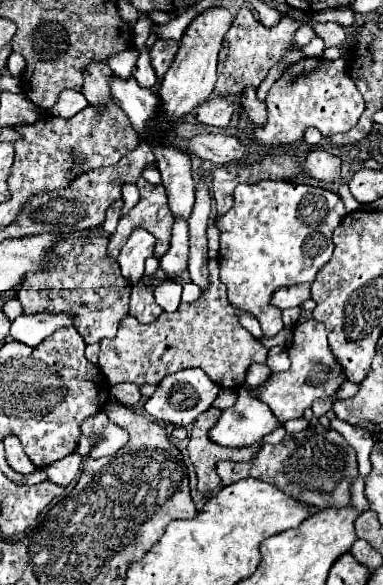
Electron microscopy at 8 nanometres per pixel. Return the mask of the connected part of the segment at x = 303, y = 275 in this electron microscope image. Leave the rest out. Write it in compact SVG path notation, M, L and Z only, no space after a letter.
M260 181L234 189L234 207L214 223L220 229L220 281L228 287L228 301L238 307L240 323L256 337L276 337L282 329L281 310L270 304L276 289L312 283L334 251L332 233L346 215L338 193L292 181Z

